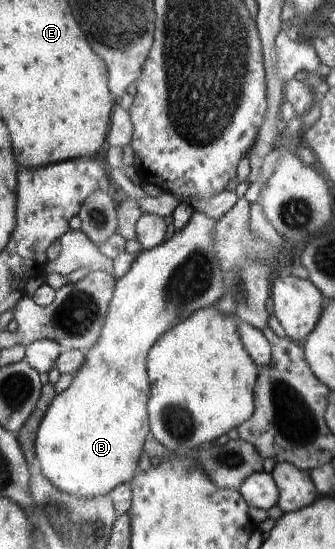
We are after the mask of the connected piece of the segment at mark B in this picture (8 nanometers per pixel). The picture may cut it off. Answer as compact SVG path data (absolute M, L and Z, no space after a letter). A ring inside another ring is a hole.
M195 209L193 218L185 226L176 229L160 245L143 249L134 257L129 271L116 280L113 301L109 304L100 339L85 354L85 362L69 388L51 401L36 432L36 457L41 472L63 492L89 499L107 495L133 478L143 454L141 448L146 442L145 436L149 434L145 410L151 390L146 367L149 349L176 324L185 322L195 311L215 305L225 294L213 234L215 220Z

